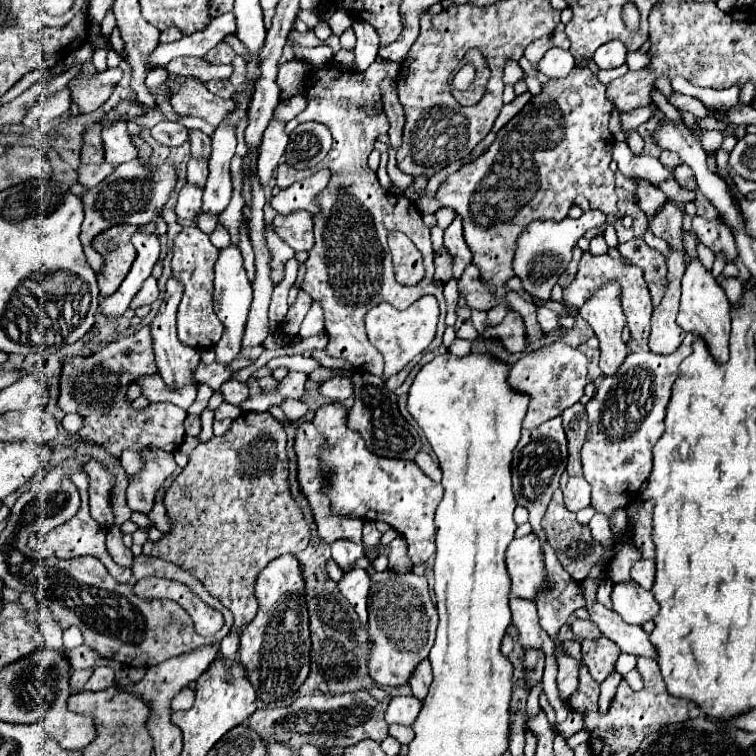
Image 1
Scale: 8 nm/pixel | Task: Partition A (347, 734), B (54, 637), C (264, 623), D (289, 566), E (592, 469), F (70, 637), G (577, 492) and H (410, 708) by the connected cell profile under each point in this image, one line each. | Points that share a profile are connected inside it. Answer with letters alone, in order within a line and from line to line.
A
B
C D
E
F
G
H

